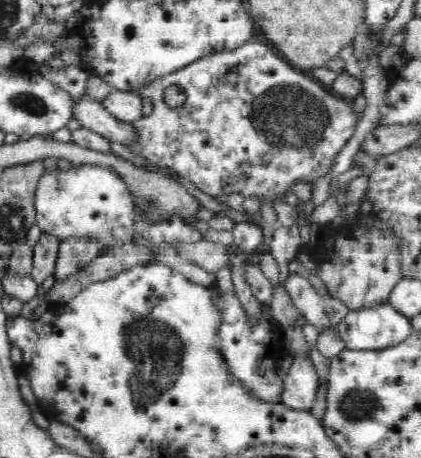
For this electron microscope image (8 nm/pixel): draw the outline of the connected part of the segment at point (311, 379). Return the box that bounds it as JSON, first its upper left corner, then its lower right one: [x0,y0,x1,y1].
[281,354,320,412]

